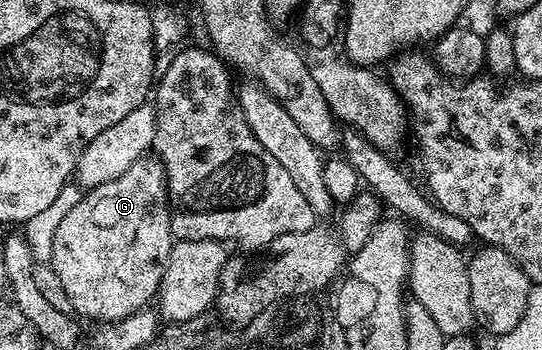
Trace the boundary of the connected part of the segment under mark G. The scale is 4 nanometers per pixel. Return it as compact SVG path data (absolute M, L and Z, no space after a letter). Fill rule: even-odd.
M144 156L135 160L123 176L90 189L79 204L59 220L48 265L59 278L74 315L112 324L137 310L146 309L152 298L154 301L174 241L164 165L156 157Z

